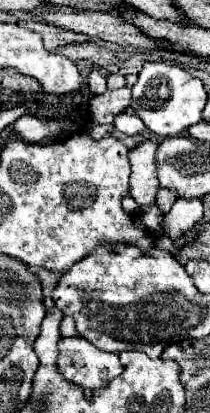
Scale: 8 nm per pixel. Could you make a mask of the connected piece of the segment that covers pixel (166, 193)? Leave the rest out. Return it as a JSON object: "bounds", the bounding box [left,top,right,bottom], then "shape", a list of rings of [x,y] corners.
{"bounds":[156,187,178,213],"shape":[[[160,187],[158,189],[158,195],[156,195],[156,205],[166,213],[172,205],[174,205],[174,201],[178,199],[178,195],[176,195],[176,191],[172,191],[172,189],[164,189],[164,187]]]}

